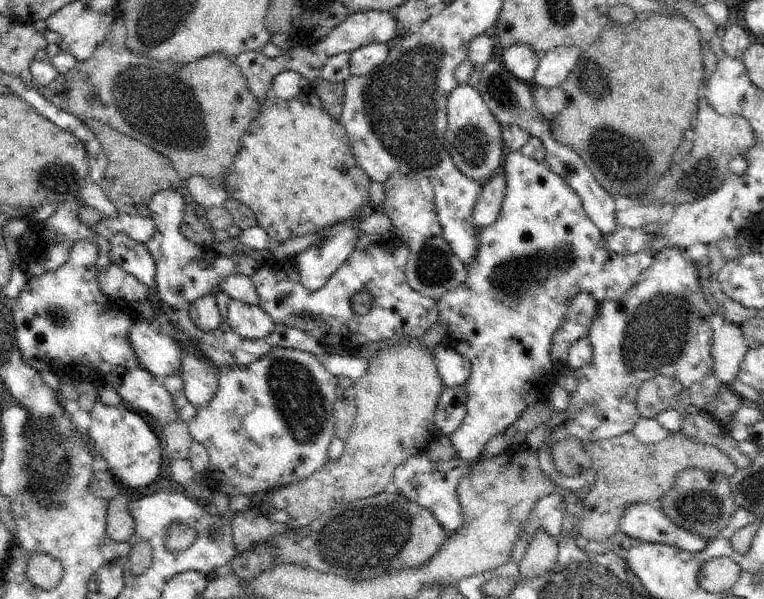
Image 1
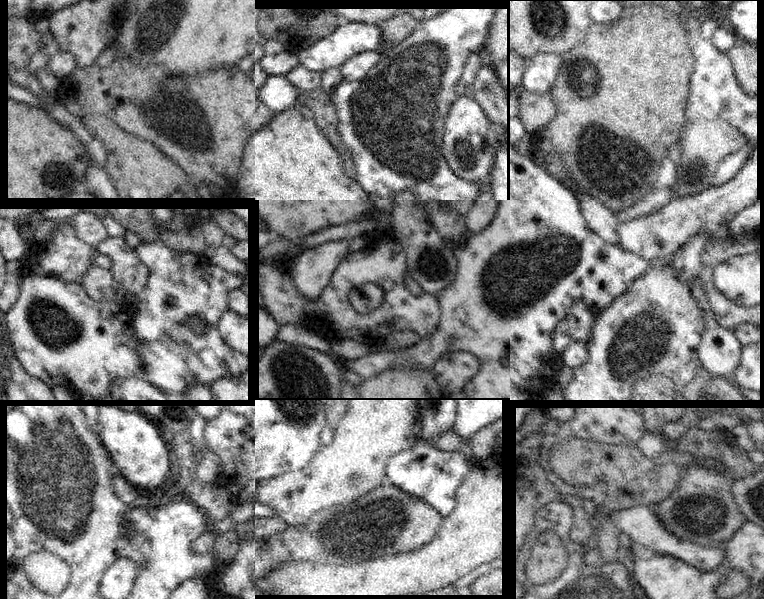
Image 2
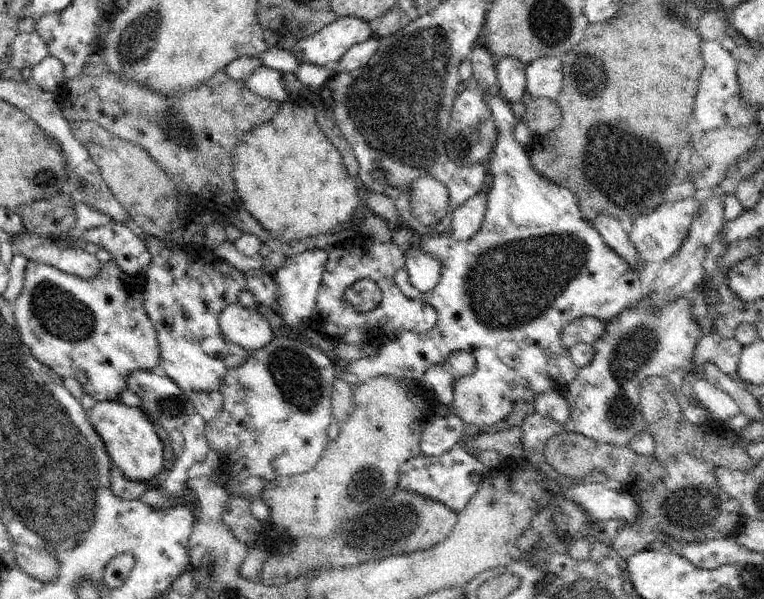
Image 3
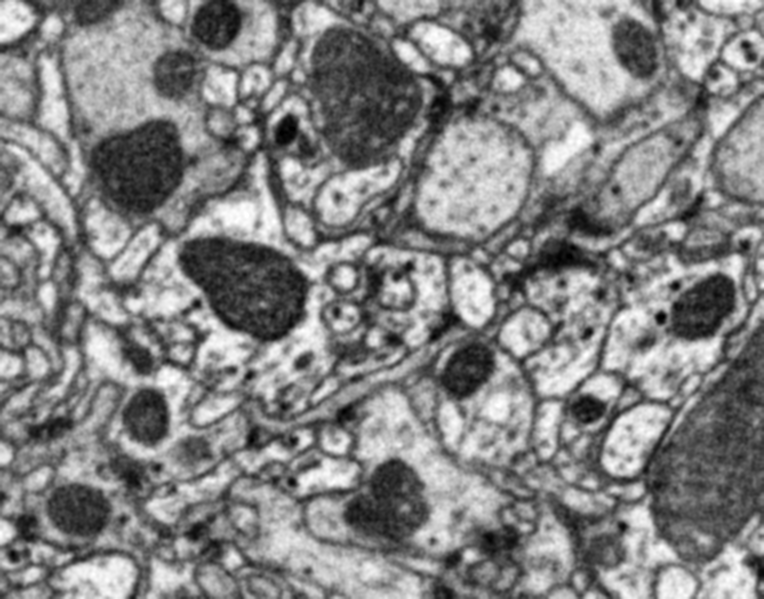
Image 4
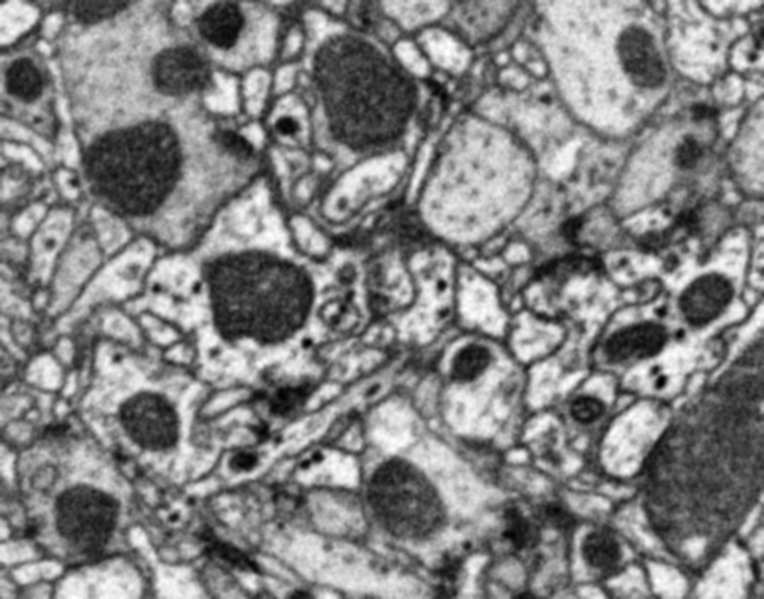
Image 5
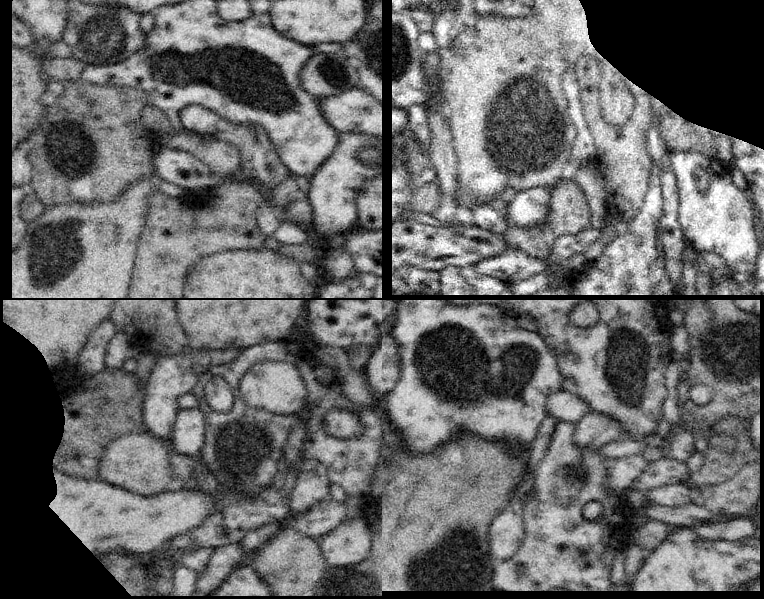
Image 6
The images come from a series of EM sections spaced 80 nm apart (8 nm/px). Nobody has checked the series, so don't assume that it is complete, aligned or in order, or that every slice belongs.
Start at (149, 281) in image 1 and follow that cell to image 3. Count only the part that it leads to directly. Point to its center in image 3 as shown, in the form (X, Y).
(129, 251)

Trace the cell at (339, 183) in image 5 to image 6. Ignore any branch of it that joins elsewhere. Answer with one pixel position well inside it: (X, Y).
(276, 387)

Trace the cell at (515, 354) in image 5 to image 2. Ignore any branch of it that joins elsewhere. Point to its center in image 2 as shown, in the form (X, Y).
(379, 258)

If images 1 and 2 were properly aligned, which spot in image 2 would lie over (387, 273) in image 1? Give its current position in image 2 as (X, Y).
(391, 272)

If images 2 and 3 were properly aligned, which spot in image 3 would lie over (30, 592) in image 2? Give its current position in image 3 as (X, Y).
(23, 586)

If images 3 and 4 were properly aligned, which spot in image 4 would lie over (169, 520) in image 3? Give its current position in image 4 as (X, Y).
(594, 520)

